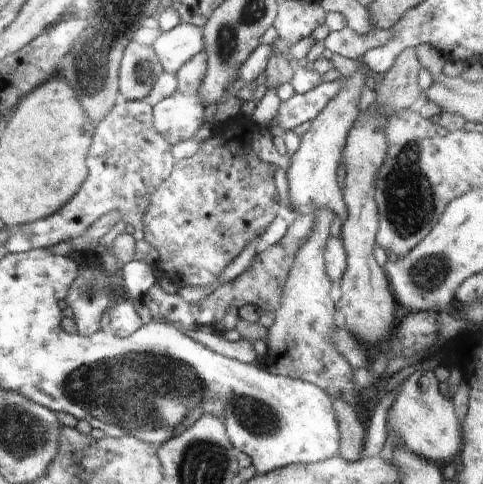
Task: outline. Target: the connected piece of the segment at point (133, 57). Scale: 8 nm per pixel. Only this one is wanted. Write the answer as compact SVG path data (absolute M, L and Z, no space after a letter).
M136 42L126 46L119 68L119 95L130 101L145 100L163 72L152 48Z

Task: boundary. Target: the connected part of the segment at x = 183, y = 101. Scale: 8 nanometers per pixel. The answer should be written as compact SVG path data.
M203 51L190 58L176 73L177 88L169 98L152 106L153 130L170 146L188 140L202 127L205 120L205 105L199 98L199 87L206 73L206 56Z

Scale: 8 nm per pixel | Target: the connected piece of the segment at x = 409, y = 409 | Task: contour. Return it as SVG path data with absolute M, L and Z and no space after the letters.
M409 370L403 375L404 386L388 412L388 423L394 428L400 445L418 457L432 462L449 462L456 458L463 446L463 434L452 400L438 390L438 380L433 371Z

